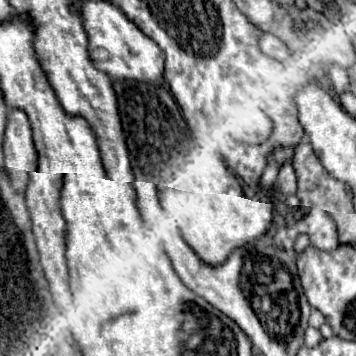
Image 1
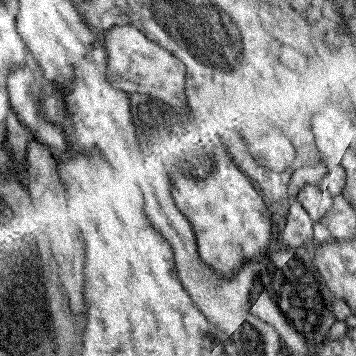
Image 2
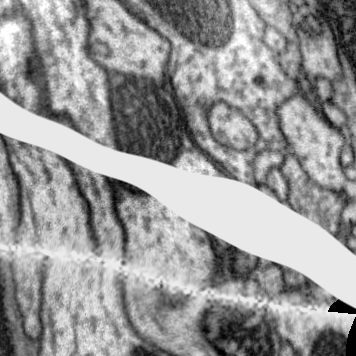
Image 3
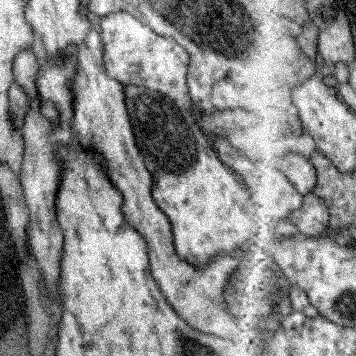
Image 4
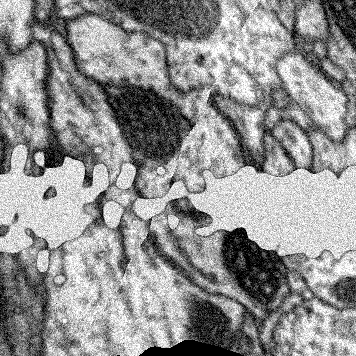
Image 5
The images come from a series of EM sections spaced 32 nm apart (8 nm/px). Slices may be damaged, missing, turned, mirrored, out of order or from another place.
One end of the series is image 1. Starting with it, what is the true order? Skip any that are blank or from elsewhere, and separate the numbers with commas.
1, 3, 2, 4, 5

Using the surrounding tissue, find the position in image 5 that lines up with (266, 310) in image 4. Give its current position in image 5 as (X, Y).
(273, 295)

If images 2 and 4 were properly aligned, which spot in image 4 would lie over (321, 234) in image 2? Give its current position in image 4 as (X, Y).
(286, 231)

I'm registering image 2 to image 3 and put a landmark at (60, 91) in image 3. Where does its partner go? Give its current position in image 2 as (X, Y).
(85, 123)

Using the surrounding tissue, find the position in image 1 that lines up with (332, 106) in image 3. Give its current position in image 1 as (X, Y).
(347, 93)

